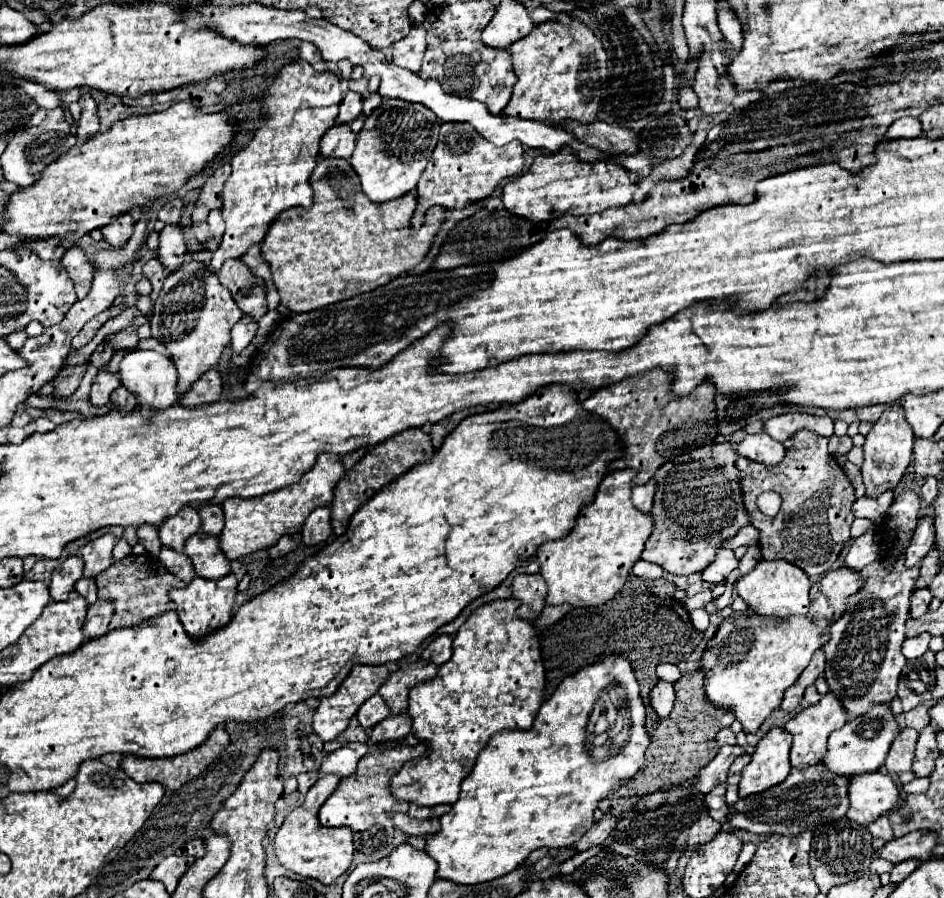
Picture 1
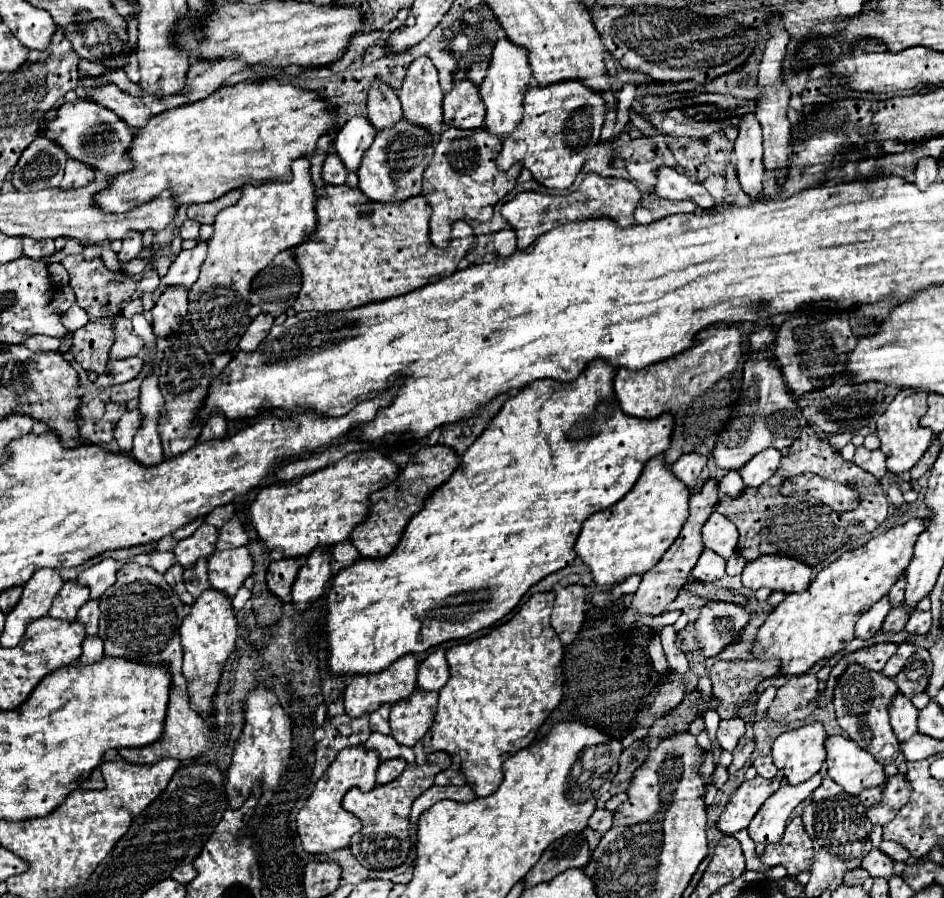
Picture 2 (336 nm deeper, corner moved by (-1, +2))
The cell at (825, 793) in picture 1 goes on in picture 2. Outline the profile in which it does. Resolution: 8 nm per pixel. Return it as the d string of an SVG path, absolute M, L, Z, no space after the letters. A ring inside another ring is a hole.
M825 777L823 783L817 787L817 791L813 793L813 801L823 801L823 799L833 799L841 793L841 785L837 785L831 777Z

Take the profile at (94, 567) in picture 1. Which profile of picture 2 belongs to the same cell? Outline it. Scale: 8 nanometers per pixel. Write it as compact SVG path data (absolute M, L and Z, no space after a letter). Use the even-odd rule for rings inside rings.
M103 559L101 563L95 563L89 569L85 569L77 577L77 583L91 589L91 599L101 599L101 595L115 583L115 575L119 567L121 567L119 561Z

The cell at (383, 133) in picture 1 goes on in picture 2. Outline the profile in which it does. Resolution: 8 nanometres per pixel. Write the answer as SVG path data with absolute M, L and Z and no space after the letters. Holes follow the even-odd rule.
M399 121L397 125L383 129L377 133L373 145L367 149L359 175L359 189L369 201L377 203L401 203L409 197L421 195L421 181L423 171L429 167L429 161L433 159L433 137L429 131L409 123Z

